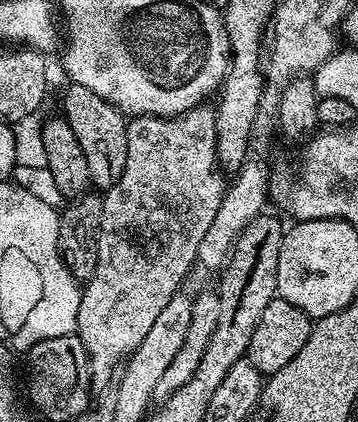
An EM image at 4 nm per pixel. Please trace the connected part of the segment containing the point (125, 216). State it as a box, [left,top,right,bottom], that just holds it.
[77,104,225,381]

